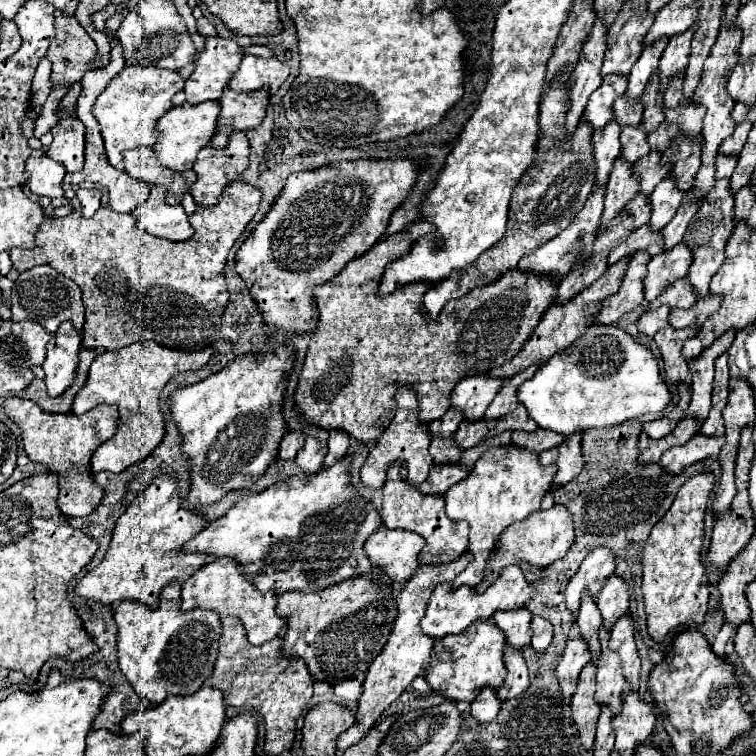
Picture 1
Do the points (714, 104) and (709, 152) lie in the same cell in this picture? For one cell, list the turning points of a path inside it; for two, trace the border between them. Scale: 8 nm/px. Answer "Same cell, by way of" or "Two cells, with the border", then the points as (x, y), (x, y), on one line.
Same cell, by way of (716, 129)

